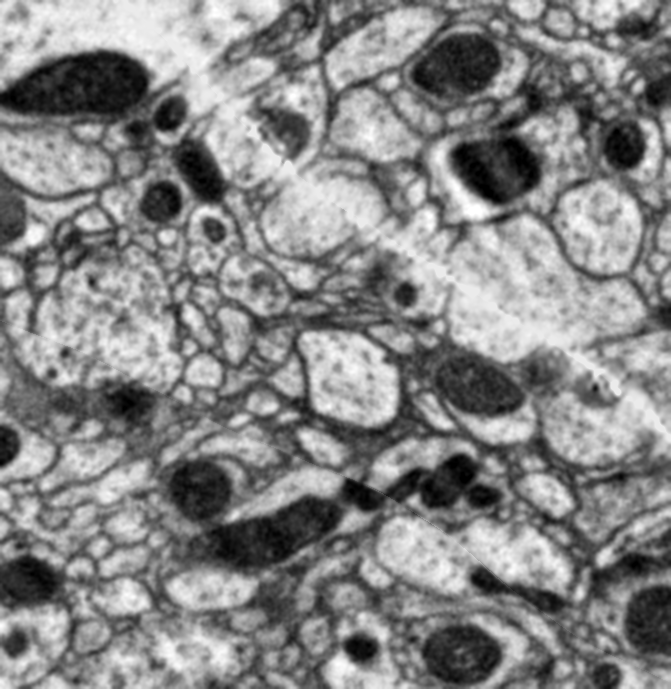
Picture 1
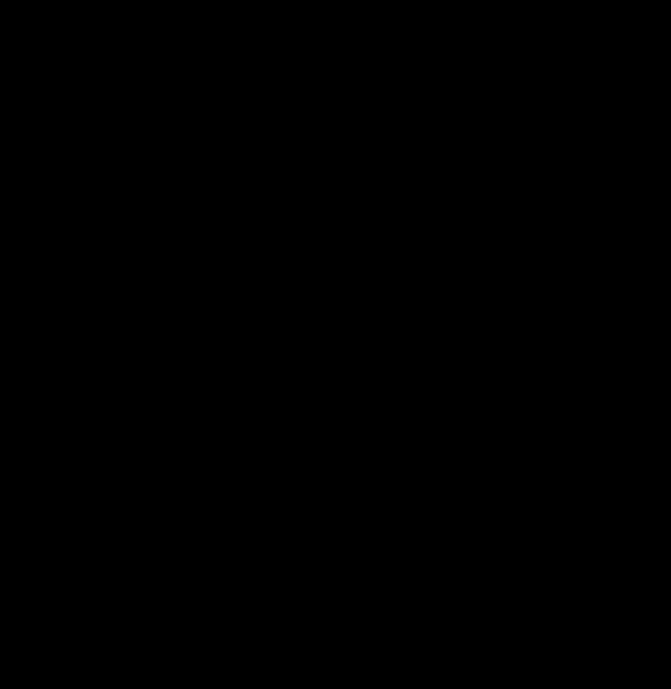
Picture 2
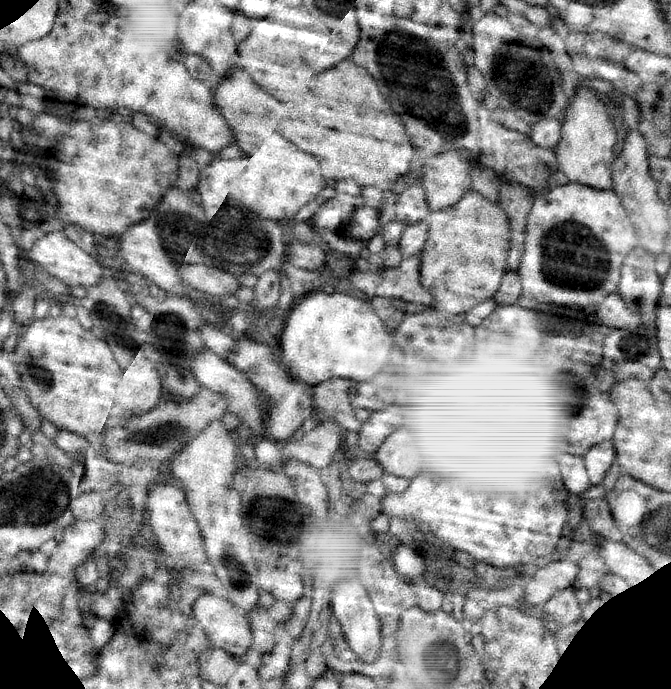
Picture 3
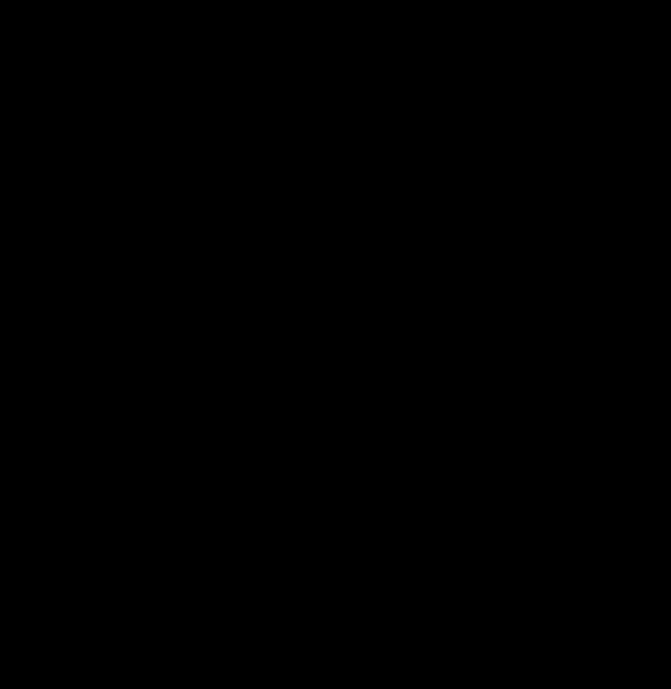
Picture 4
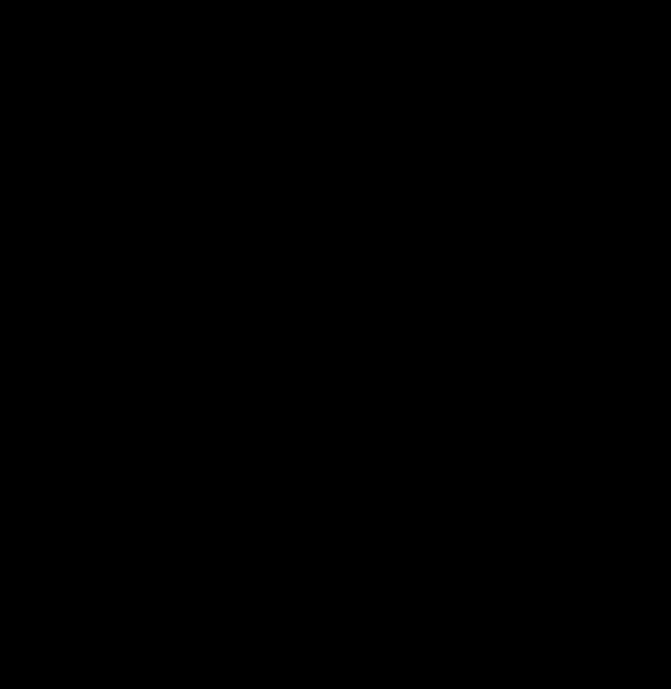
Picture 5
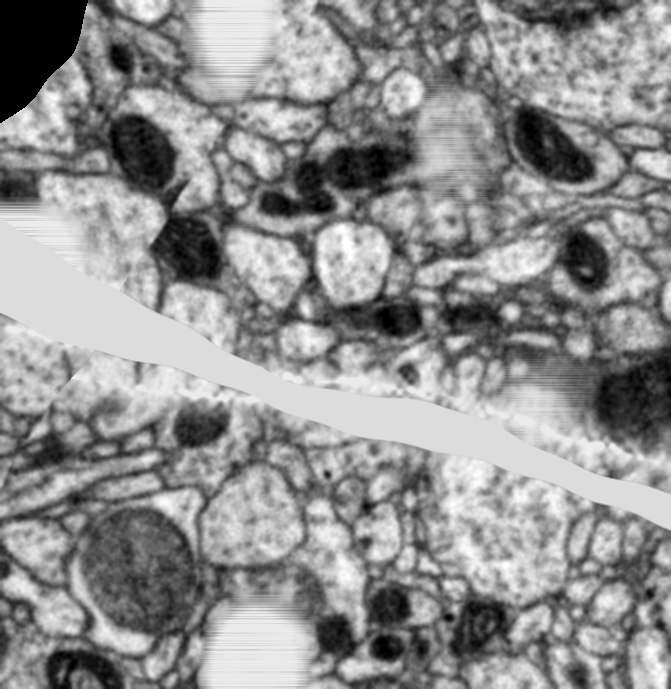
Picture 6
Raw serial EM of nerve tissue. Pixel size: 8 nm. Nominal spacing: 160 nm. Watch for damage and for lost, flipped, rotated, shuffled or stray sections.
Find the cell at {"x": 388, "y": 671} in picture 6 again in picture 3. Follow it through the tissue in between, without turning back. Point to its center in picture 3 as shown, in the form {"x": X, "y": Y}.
{"x": 640, "y": 285}

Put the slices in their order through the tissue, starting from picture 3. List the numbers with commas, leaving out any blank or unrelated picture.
3, 1, 6

